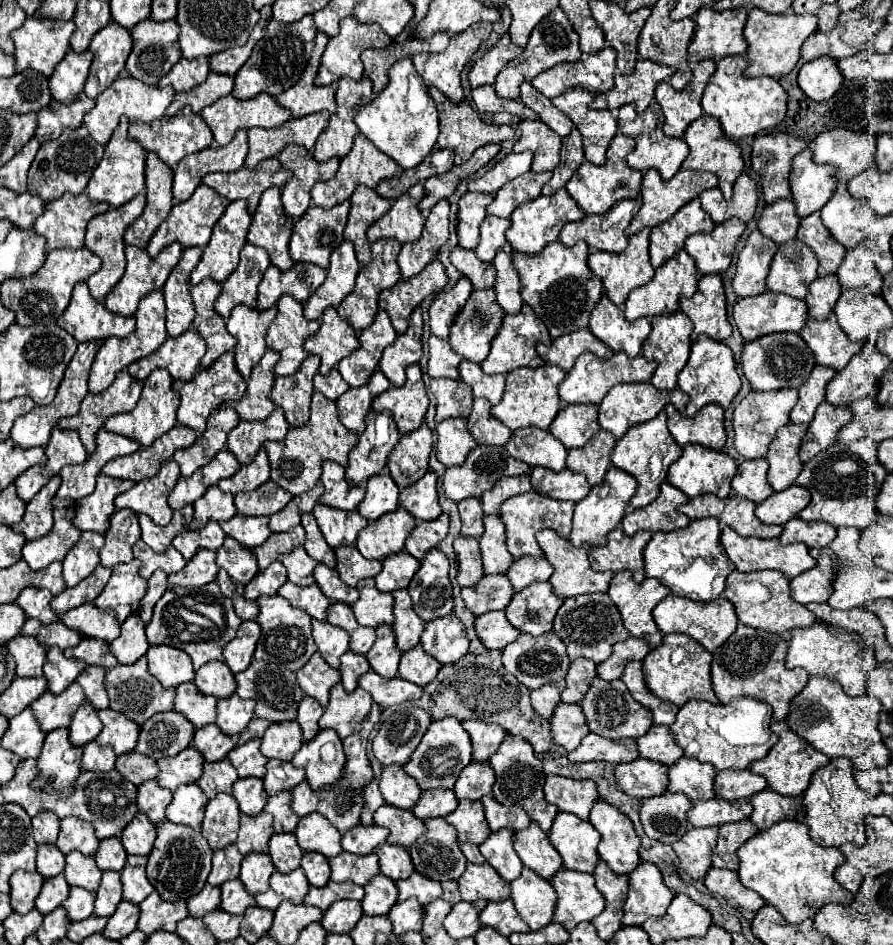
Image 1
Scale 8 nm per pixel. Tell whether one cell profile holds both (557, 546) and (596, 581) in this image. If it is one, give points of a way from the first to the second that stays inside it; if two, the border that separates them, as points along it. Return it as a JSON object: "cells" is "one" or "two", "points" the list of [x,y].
{"cells":"one","points":[[577,566]]}

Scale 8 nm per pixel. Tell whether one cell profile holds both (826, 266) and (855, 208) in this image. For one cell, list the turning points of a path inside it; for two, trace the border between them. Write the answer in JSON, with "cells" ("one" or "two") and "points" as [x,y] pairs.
{"cells":"two","points":[[820,211],[821,219],[823,220],[825,227],[829,228],[831,235],[839,243],[841,243],[841,245],[844,245],[846,247],[846,250]]}

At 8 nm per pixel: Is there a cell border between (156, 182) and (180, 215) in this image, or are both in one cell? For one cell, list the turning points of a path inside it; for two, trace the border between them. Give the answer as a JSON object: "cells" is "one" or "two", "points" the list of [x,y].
{"cells":"two","points":[[146,249],[159,225],[169,216],[174,202]]}

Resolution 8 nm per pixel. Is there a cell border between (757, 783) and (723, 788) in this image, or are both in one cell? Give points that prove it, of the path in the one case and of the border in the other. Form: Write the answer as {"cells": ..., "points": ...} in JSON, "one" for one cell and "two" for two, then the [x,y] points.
{"cells":"one","points":[[728,783]]}

